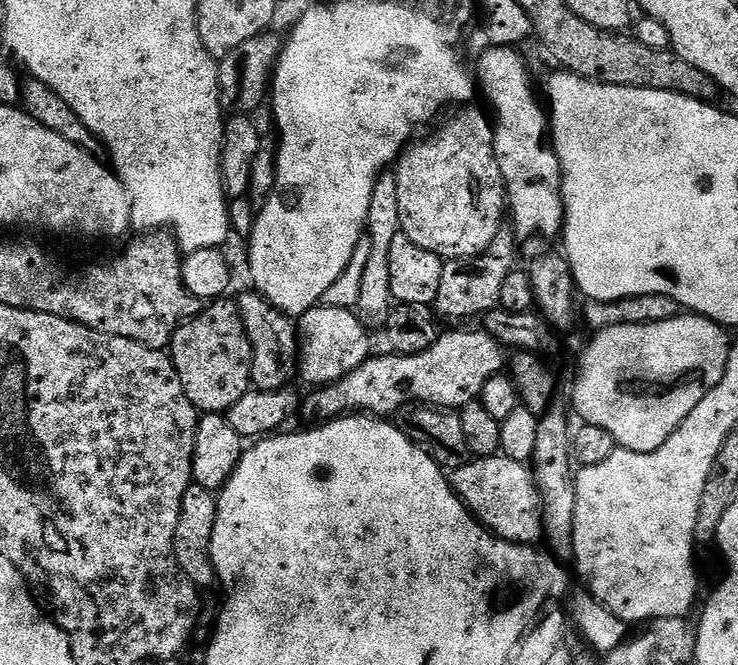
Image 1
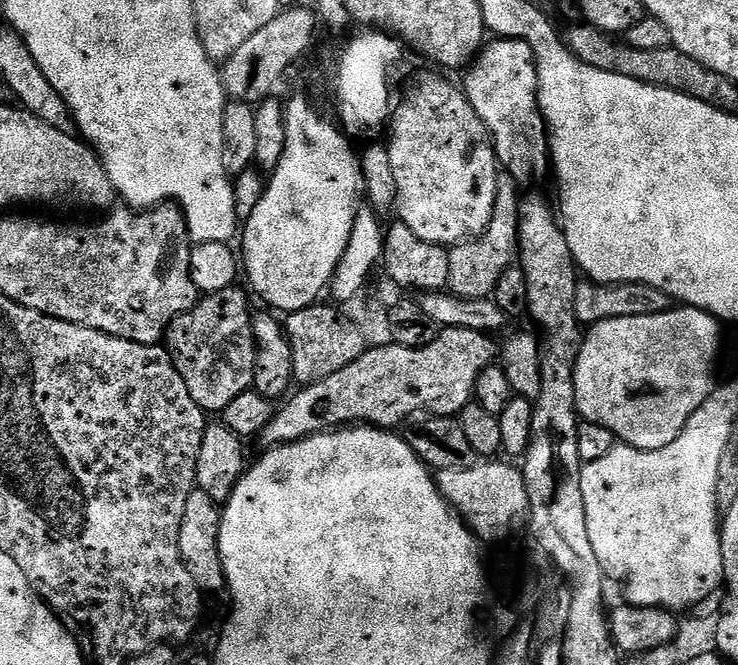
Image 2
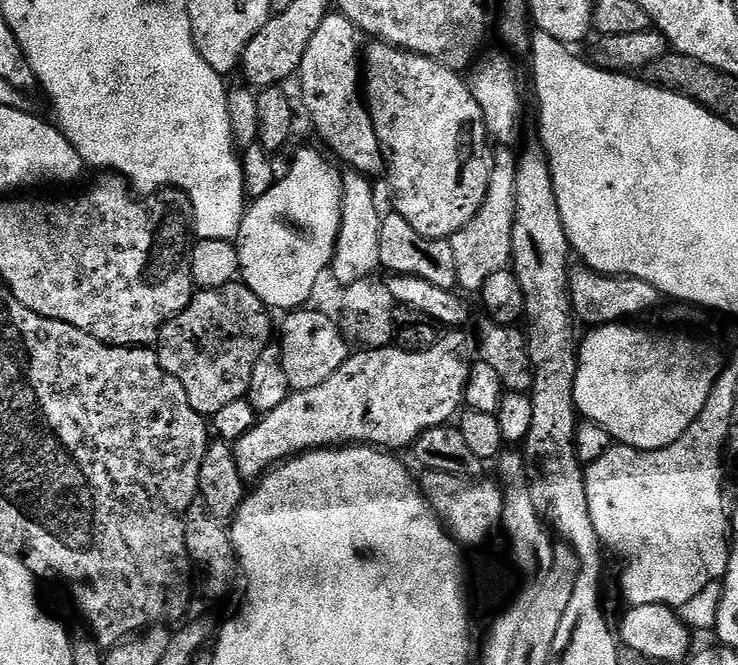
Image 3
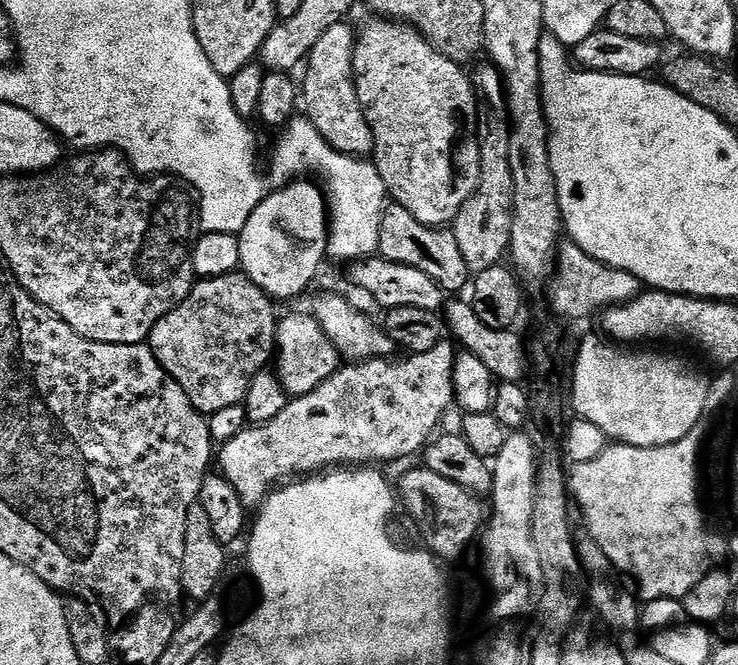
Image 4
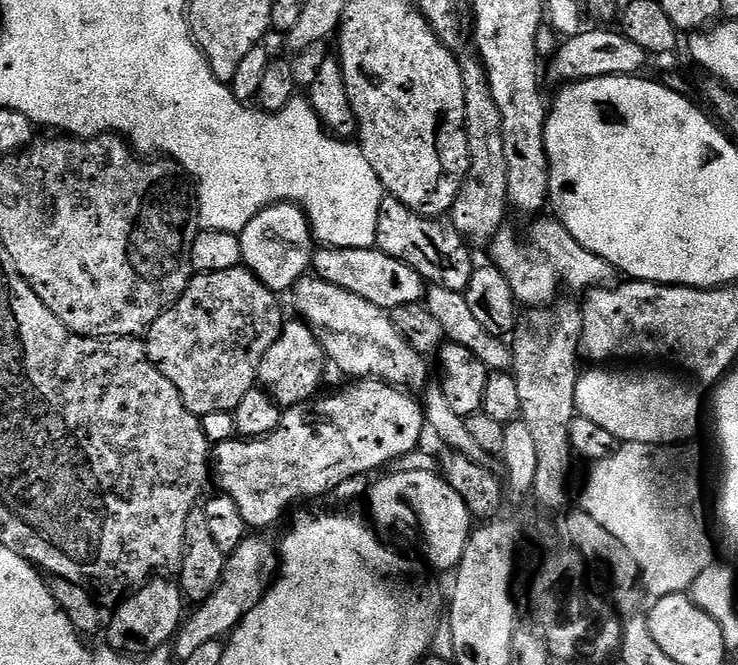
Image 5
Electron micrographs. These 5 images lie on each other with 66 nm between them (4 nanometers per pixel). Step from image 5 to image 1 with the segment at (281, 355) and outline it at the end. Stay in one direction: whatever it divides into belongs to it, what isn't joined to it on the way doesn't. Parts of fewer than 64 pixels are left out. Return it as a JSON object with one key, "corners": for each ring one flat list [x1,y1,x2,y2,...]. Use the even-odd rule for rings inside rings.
{"corners":[[327,306,311,308,298,320,299,379,312,384,308,386,327,386,350,374,350,370,358,370,358,366,362,366,362,362,366,362,374,352,368,336,369,329,364,327,353,309]]}

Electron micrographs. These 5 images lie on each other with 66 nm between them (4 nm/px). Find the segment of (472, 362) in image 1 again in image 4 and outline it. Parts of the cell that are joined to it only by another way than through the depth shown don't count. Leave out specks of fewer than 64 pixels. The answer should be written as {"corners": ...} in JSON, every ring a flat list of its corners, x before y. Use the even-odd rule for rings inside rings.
{"corners":[[441,342,429,353,408,354,404,356,405,360,381,358,345,363,333,376,326,378,326,382,310,390,310,394,291,397,286,410,270,418,270,422,246,427,238,438,230,438,230,442,219,445,219,471,234,490,238,490,244,507,256,510,285,482,341,466,380,466,383,460,404,460,416,451,417,455,433,439,435,428,447,414,448,407,453,407,457,355,457,349,451,343]]}

